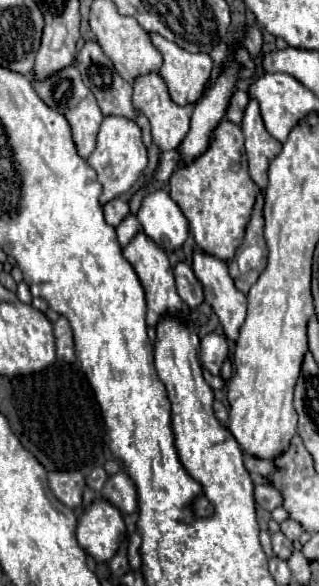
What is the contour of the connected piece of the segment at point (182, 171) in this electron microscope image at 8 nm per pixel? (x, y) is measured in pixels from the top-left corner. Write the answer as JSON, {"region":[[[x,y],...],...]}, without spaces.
{"region":[[[222,119],[216,125],[208,149],[194,161],[176,167],[170,177],[170,195],[188,219],[196,245],[224,261],[234,257],[244,239],[256,193],[258,185],[254,185],[248,175],[242,129],[228,119]]]}

